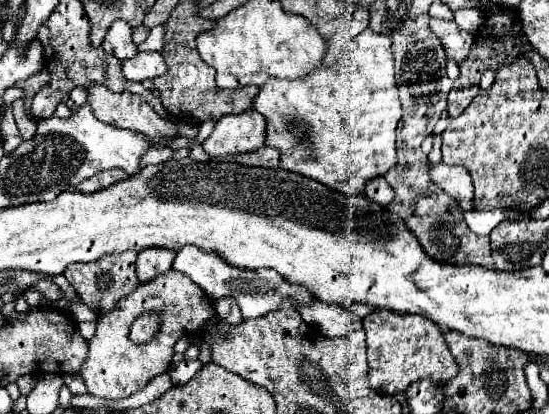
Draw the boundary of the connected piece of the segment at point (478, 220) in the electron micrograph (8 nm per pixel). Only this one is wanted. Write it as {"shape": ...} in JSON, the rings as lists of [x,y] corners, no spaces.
{"shape":[[[497,208],[497,210],[487,210],[487,212],[469,210],[469,212],[465,212],[463,216],[465,216],[465,222],[467,222],[467,226],[469,226],[471,232],[475,232],[475,234],[479,234],[479,236],[489,236],[491,230],[493,230],[499,222],[503,222],[505,214],[507,214],[507,210],[499,210],[499,208]]]}

